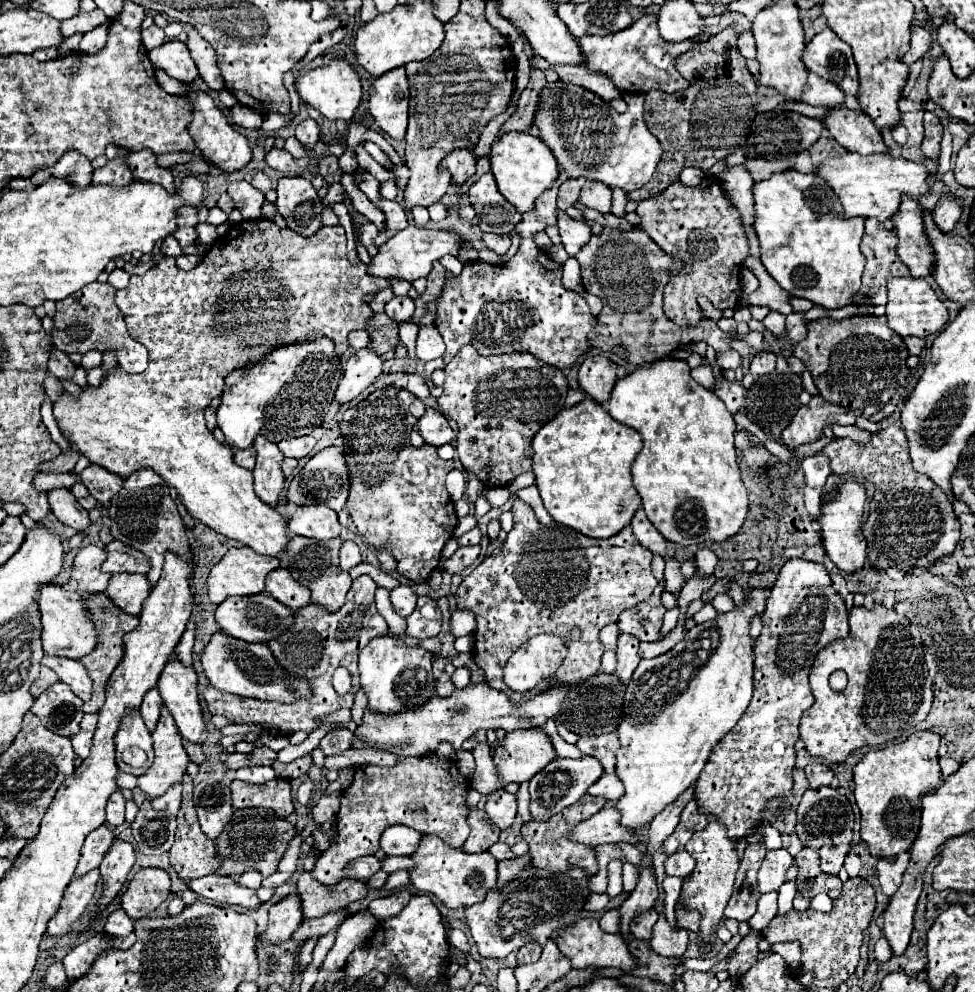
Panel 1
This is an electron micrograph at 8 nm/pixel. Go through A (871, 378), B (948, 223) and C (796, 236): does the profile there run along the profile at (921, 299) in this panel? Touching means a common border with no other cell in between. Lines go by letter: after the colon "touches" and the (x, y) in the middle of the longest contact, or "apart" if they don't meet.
A: touches (891, 328)
B: apart
C: apart

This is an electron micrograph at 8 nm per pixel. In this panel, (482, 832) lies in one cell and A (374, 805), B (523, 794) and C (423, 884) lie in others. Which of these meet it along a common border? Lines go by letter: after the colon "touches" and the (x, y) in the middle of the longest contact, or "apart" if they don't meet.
A: touches (469, 827)
B: apart
C: touches (473, 853)

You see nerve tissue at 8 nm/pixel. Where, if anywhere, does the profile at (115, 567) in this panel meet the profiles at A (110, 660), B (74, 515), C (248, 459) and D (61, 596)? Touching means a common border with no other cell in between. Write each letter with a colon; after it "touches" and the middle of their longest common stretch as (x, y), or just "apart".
A: apart
B: apart
C: apart
D: apart

